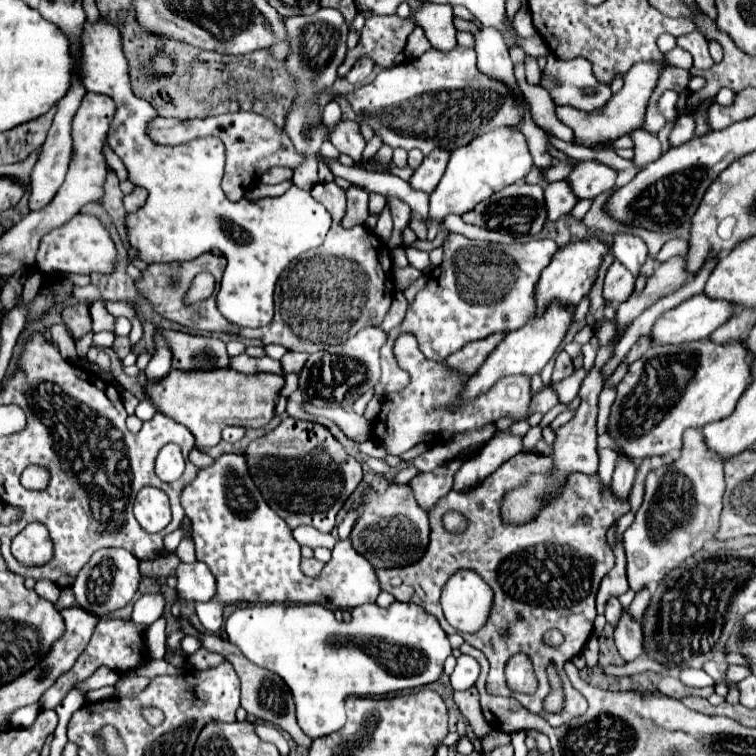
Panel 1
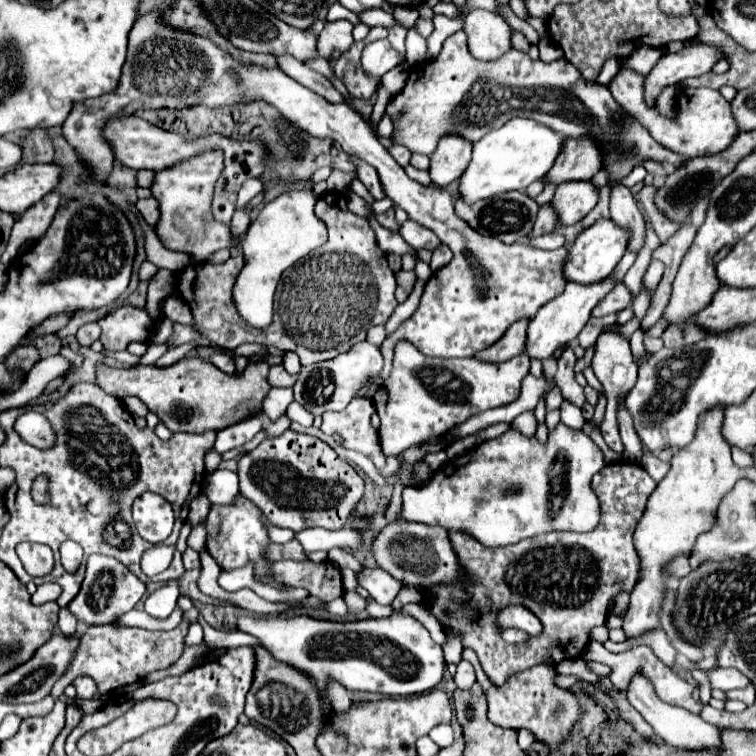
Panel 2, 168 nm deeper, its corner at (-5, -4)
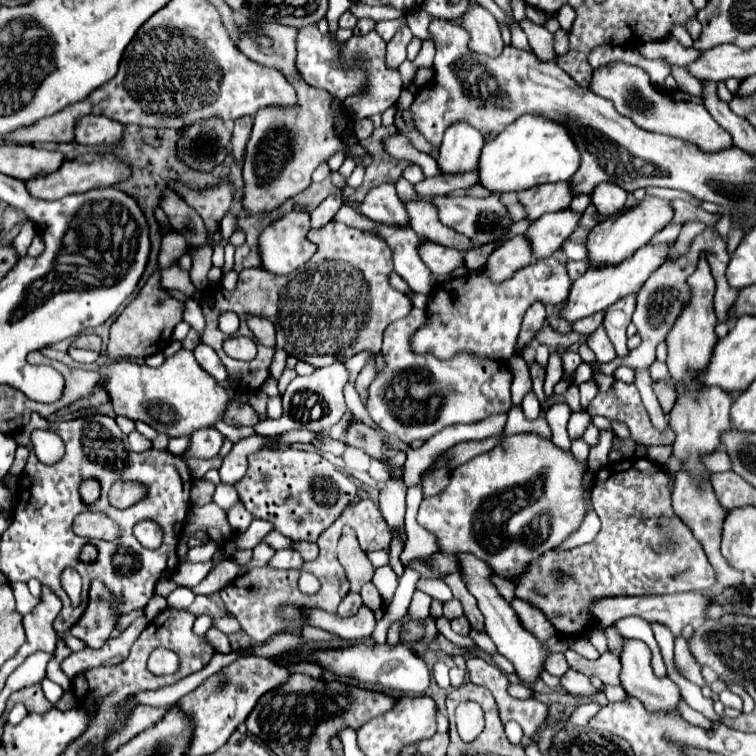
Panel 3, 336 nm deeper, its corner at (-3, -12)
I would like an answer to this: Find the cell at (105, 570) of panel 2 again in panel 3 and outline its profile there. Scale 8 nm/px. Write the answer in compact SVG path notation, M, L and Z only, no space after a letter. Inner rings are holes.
M92 582L88 608L80 618L80 624L76 624L76 628L72 628L70 634L80 638L86 644L86 648L96 650L104 646L114 626L116 616L110 608L110 592L100 582Z

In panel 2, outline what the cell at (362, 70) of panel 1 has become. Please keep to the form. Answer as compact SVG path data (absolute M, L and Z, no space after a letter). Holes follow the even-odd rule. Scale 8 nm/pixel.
M388 40L372 42L362 52L362 68L368 76L374 76L374 78L382 78L388 70L398 66L400 60L402 56L390 46Z

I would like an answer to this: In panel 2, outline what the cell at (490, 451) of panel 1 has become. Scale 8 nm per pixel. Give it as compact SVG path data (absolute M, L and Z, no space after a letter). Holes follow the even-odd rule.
M522 412L520 416L514 418L512 422L512 430L518 430L522 436L532 438L536 432L536 418L532 412Z

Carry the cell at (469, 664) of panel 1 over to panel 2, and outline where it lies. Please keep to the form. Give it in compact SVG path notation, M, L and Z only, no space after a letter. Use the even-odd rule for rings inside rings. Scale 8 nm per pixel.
M462 660L462 662L458 664L458 670L456 670L456 674L454 674L454 682L456 682L456 686L458 686L460 690L472 688L472 684L476 682L476 676L474 676L474 668L472 668L470 662Z

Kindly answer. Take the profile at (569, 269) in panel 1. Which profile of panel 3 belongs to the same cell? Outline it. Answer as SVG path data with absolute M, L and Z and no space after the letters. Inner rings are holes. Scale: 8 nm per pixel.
M646 196L636 206L612 216L612 218L602 220L600 224L594 226L594 230L590 232L590 236L586 240L592 266L620 264L620 260L626 260L628 256L632 256L638 248L648 244L656 232L666 228L670 224L672 216L674 216L674 208L672 208L672 204L668 200Z

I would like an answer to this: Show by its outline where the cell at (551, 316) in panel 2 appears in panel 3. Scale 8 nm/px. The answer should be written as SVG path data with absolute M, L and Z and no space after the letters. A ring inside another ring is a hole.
M672 242L670 244L654 244L654 246L646 244L634 256L630 256L628 260L624 260L620 264L588 268L586 274L580 280L576 280L576 284L572 284L572 290L570 290L570 296L568 296L568 304L566 304L564 312L562 312L562 316L568 322L576 322L578 318L584 318L584 316L590 316L590 314L606 310L608 306L612 306L622 296L636 294L642 288L642 284L648 280L648 276L668 260L670 246L672 246Z

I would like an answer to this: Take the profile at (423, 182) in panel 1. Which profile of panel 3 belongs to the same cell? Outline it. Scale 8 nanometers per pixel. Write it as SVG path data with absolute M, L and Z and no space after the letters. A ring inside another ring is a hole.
M468 122L452 124L452 128L446 130L444 140L440 144L438 166L442 174L458 174L474 170L482 146L484 138L474 126L470 126Z

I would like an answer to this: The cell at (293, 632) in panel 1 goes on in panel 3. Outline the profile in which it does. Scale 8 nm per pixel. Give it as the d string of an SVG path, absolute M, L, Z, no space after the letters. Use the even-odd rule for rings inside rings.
M360 644L354 648L344 648L344 650L324 650L324 652L316 652L316 662L334 672L334 674L344 674L344 676L352 676L364 684L380 684L382 690L402 690L408 694L422 694L428 684L430 684L430 670L424 664L422 658L418 658L416 654L412 654L408 648L404 648L402 644L398 646L388 646L388 644Z

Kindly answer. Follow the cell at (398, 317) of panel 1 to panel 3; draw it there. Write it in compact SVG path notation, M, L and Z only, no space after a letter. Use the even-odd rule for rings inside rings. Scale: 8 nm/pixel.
M358 352L356 356L350 356L350 358L346 358L346 360L344 360L344 366L348 368L348 372L350 372L350 376L352 376L352 378L356 378L356 376L358 376L358 372L366 366L368 358L370 358L370 352Z

